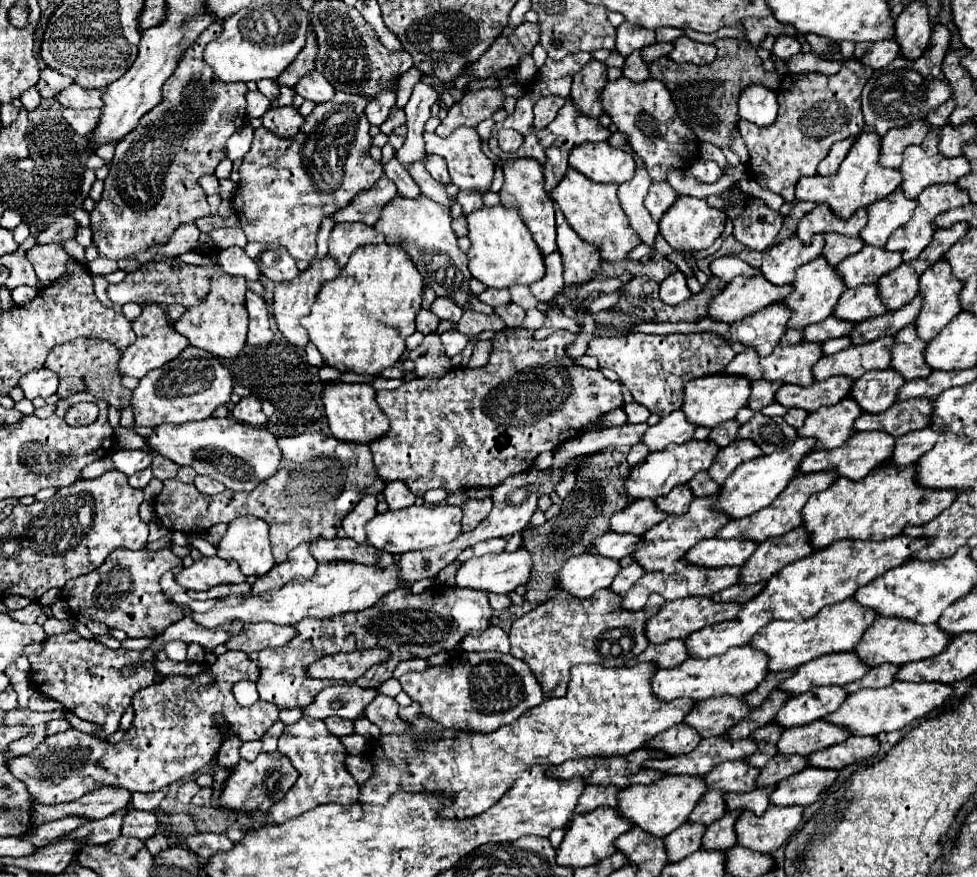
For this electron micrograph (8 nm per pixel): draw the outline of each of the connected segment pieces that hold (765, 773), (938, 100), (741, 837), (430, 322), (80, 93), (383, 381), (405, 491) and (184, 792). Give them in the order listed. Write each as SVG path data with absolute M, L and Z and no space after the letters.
M773 756L773 760L769 760L765 768L761 768L757 776L757 786L759 788L773 786L783 778L789 778L801 772L805 766L807 766L807 758L801 758L801 756Z
M937 26L933 30L931 44L925 48L921 58L905 60L899 56L885 68L875 70L873 76L867 80L861 96L863 116L867 124L875 124L875 132L879 136L883 136L891 128L923 120L927 112L931 112L933 108L951 98L949 86L945 86L945 78L941 76L941 60L947 54L949 38L951 38L949 30L945 26Z
M769 806L763 816L743 810L737 818L737 844L761 854L771 854L781 848L791 832L801 822L803 808L797 806Z
M421 308L419 314L417 314L417 330L423 332L423 334L431 334L431 332L435 332L437 326L439 326L439 322L441 322L439 316L433 314L431 310Z
M71 84L67 90L63 90L59 94L59 104L65 108L75 108L75 110L83 110L83 108L103 108L103 94L105 88L97 88L97 90L85 90L77 84Z
M377 376L377 378L371 382L371 386L373 386L375 390L385 390L385 388L399 388L403 382L405 382L405 380L389 380L389 378Z
M401 480L387 482L387 488L385 488L383 494L385 494L385 500L389 504L389 510L401 510L401 508L407 508L407 506L415 504L413 492Z
M189 780L189 782L181 784L181 788L177 790L177 798L179 798L179 802L187 804L187 802L191 802L191 798L193 798L199 790L201 790L201 788L199 788L199 784L197 784L195 780Z

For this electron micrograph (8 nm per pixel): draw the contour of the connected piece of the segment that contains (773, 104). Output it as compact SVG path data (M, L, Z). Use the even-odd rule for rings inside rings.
M751 84L739 96L739 116L757 126L773 124L777 108L777 92L759 84Z

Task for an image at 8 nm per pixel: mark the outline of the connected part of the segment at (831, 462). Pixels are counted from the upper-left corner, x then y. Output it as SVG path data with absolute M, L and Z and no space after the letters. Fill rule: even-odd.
M853 432L853 436L843 444L833 450L819 450L819 452L809 452L797 466L797 474L813 474L821 470L833 470L837 476L845 476L849 480L861 480L865 478L873 468L877 468L883 462L891 460L895 438L885 434L885 432Z

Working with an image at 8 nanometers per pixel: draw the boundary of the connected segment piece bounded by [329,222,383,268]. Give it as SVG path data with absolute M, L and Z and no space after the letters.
M337 224L331 230L329 236L329 256L339 264L339 268L345 268L349 256L365 244L381 244L383 236L367 224Z

